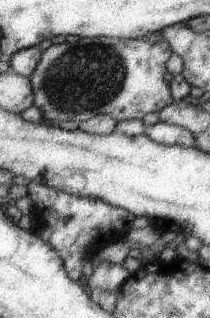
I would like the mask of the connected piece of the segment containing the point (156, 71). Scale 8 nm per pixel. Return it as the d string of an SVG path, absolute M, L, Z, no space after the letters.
M160 32L147 34L144 38L137 39L122 39L114 37L100 38L98 37L81 37L79 44L70 44L64 42L62 44L52 44L49 48L44 50L41 54L40 62L36 67L36 70L32 73L31 84L34 92L34 105L42 110L45 121L49 122L66 122L74 120L74 122L81 123L87 121L96 115L106 114L112 116L116 122L126 121L130 119L142 119L146 114L160 112L163 108L166 108L169 104L172 104L174 99L172 93L170 93L170 85L164 80L166 74L166 62L168 58L172 56L173 50L168 44L168 40L160 34Z

